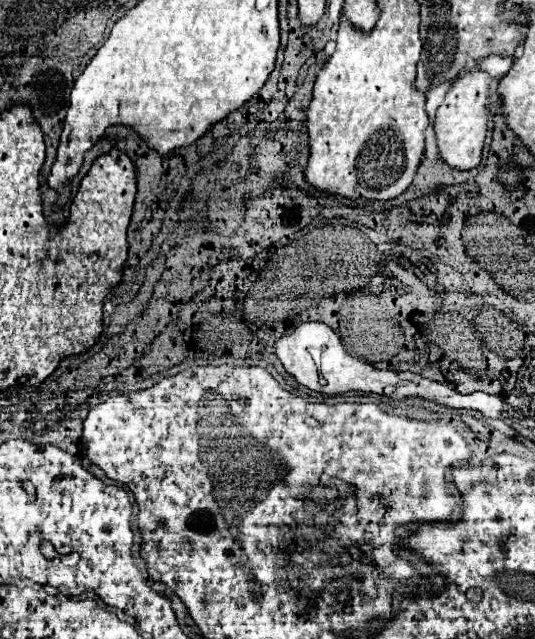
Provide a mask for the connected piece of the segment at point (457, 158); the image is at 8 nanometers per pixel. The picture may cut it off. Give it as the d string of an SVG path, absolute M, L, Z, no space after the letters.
M471 69L457 77L451 89L445 95L445 101L435 115L435 131L441 159L457 169L473 169L481 163L483 141L487 133L487 121L491 113L491 95L489 95L489 73L483 69Z

